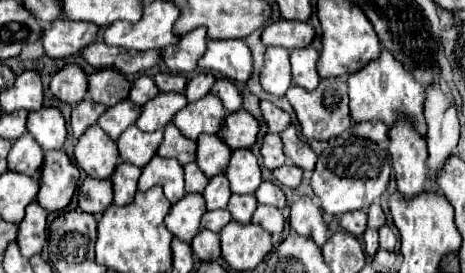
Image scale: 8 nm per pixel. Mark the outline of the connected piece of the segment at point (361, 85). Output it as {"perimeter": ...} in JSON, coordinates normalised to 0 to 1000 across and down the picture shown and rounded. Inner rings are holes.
{"perimeter":[[[822,183],[813,220],[791,227],[783,249],[748,278],[753,315],[753,410],[761,447],[778,440],[822,440],[830,454],[847,454],[856,432],[886,425],[895,476],[916,498],[916,447],[912,447],[912,322],[869,256],[869,242]]]}

